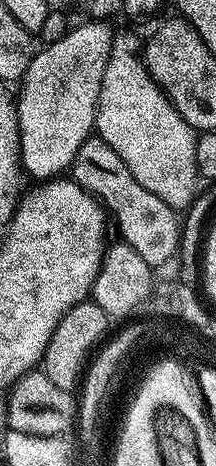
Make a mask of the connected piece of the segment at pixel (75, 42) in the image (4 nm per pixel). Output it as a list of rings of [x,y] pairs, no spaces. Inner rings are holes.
[[[87,19],[87,22],[75,27],[72,26],[67,33],[56,43],[49,44],[40,48],[32,56],[29,67],[26,69],[25,76],[22,77],[19,87],[21,87],[20,93],[17,93],[16,109],[18,111],[18,129],[19,129],[19,156],[22,170],[27,172],[38,181],[48,181],[58,178],[61,174],[64,174],[71,166],[73,159],[77,155],[77,151],[81,149],[84,143],[88,140],[94,132],[96,107],[100,99],[101,81],[104,79],[105,67],[108,66],[108,60],[111,57],[111,53],[115,48],[115,42],[113,42],[113,29],[110,26],[111,23],[103,19]]]

